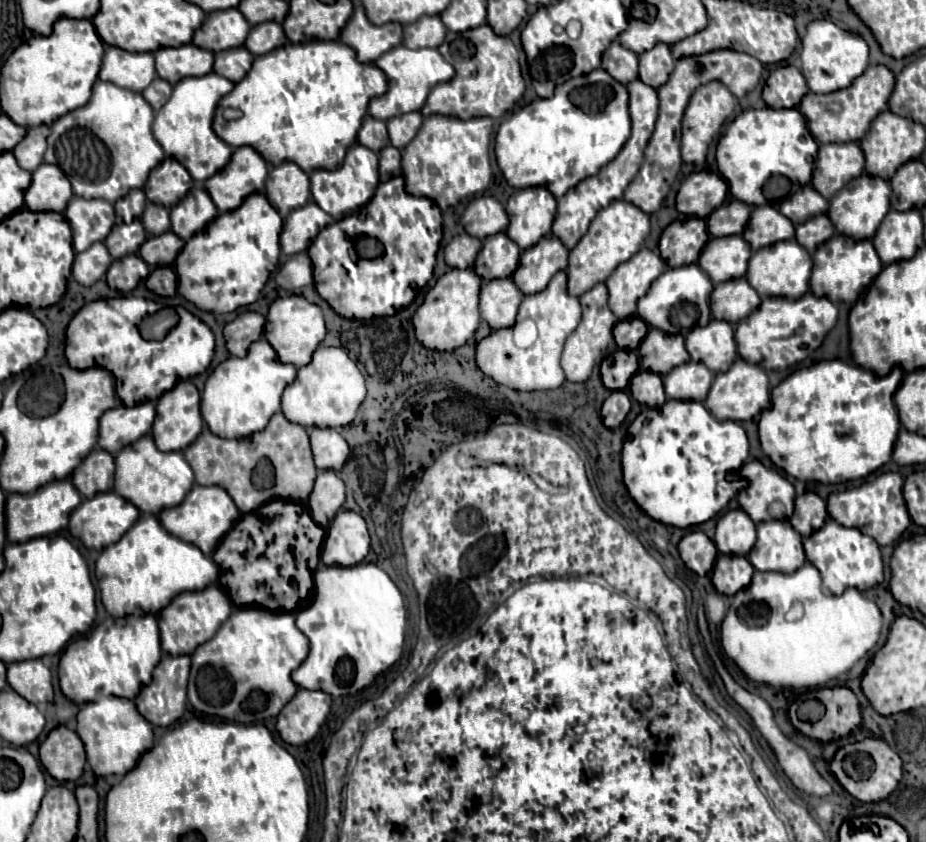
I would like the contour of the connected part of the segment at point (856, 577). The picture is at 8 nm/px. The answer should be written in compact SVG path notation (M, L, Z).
M827 518L823 528L803 538L803 546L807 560L821 572L823 586L835 596L841 596L845 588L867 592L869 588L883 582L883 560L879 544L875 544L875 540L871 540L869 536L863 536L857 528L843 528L835 520Z

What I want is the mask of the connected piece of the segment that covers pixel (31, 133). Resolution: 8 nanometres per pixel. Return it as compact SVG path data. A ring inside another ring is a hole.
M39 126L39 128L29 128L27 136L19 142L19 148L13 150L15 158L19 160L19 166L27 172L35 172L39 164L43 164L43 154L47 146L47 136L51 134L49 126Z

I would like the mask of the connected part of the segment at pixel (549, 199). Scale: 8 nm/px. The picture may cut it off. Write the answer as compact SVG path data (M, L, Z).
M523 188L511 194L505 210L509 216L507 236L511 236L521 250L527 250L551 232L555 196L547 188Z

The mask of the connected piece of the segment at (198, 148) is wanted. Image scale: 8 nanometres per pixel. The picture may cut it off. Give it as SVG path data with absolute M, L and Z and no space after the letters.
M209 72L207 76L201 78L179 80L179 84L173 86L173 94L167 100L167 104L155 114L153 122L155 140L161 144L167 156L175 156L175 160L179 160L191 172L195 182L207 180L207 176L219 172L219 168L223 168L223 164L227 164L227 160L231 158L233 148L219 140L211 128L217 102L221 100L221 96L231 92L231 88L233 88L231 80L215 76L215 72Z

